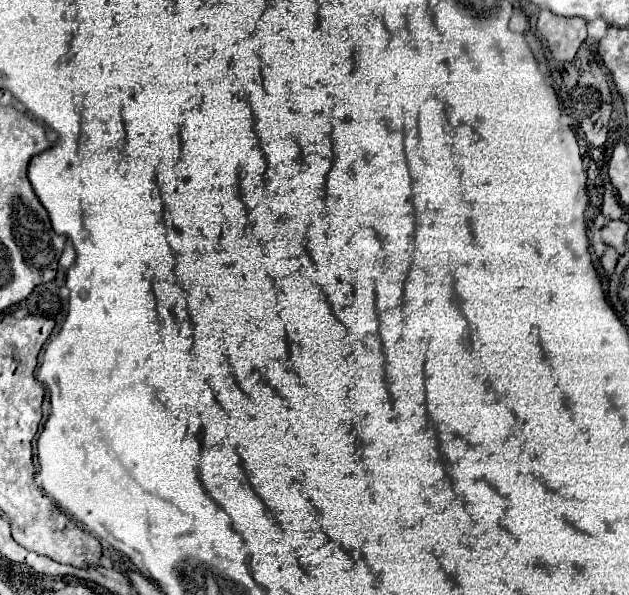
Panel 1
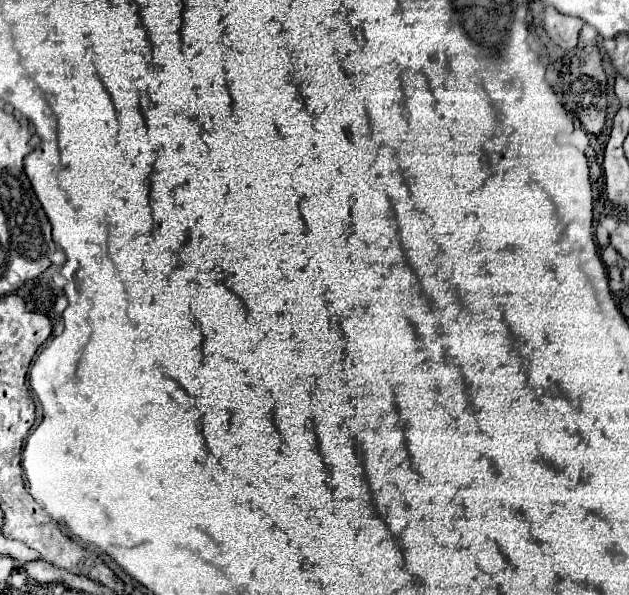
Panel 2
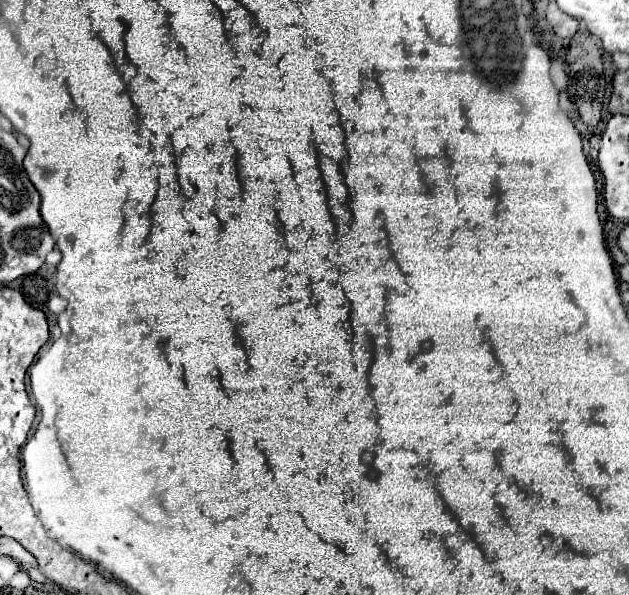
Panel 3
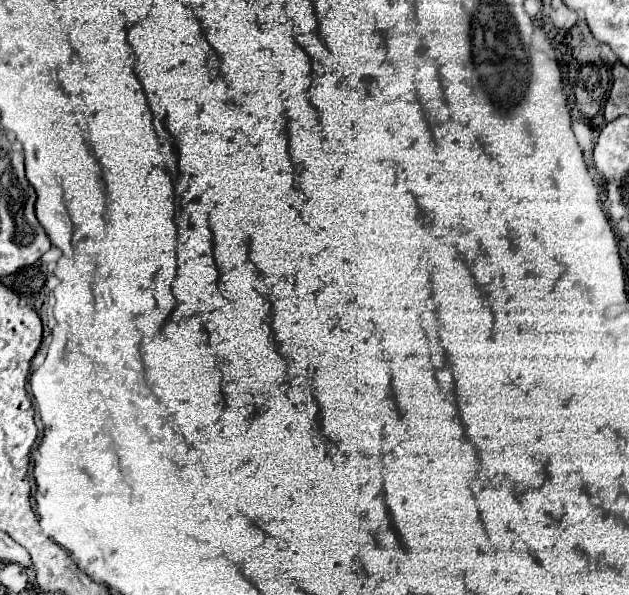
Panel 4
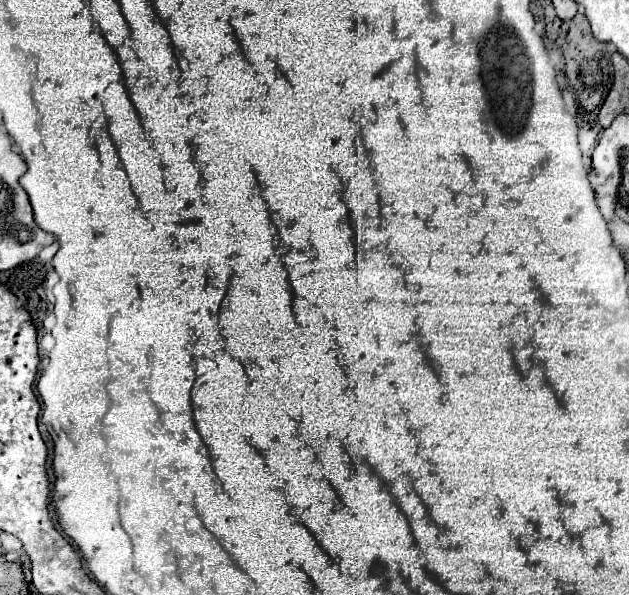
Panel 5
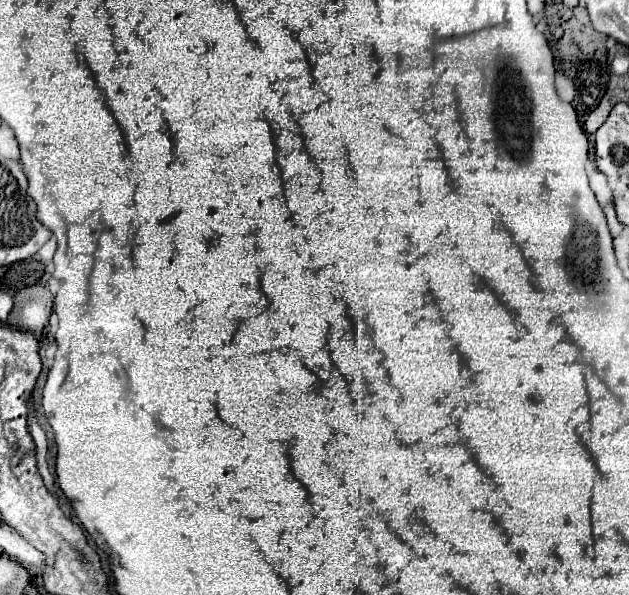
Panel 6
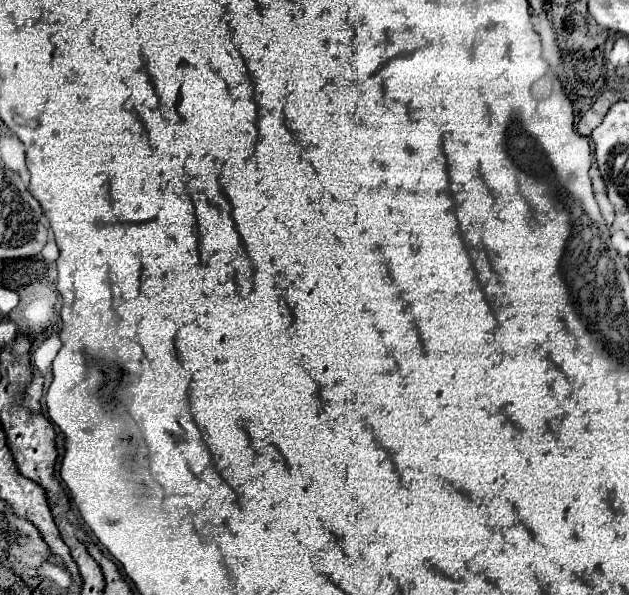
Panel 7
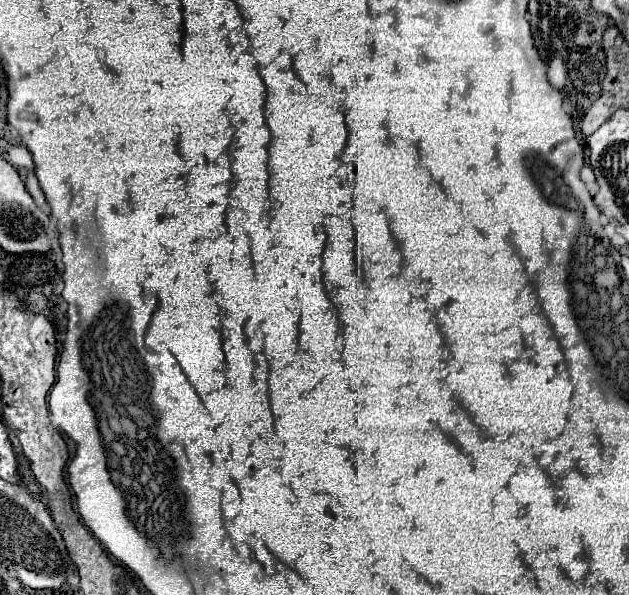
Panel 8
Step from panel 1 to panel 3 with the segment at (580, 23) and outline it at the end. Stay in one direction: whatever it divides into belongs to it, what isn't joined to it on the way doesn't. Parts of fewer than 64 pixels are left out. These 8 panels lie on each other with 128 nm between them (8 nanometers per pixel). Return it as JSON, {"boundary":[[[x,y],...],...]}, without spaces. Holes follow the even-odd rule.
{"boundary":[[[554,2],[548,4],[546,20],[552,26],[552,30],[556,32],[556,36],[560,36],[560,38],[570,38],[578,30],[578,20],[572,18],[572,16],[568,16],[568,14],[564,14]]]}

